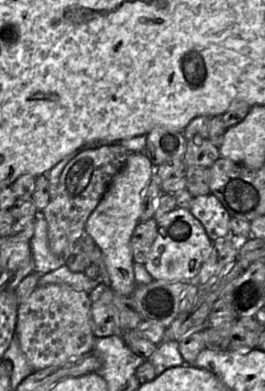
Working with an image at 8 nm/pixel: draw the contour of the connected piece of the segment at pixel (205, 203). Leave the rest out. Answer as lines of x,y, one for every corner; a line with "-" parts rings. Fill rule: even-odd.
212,193
193,197
189,211
202,223
212,241
230,234
231,215

